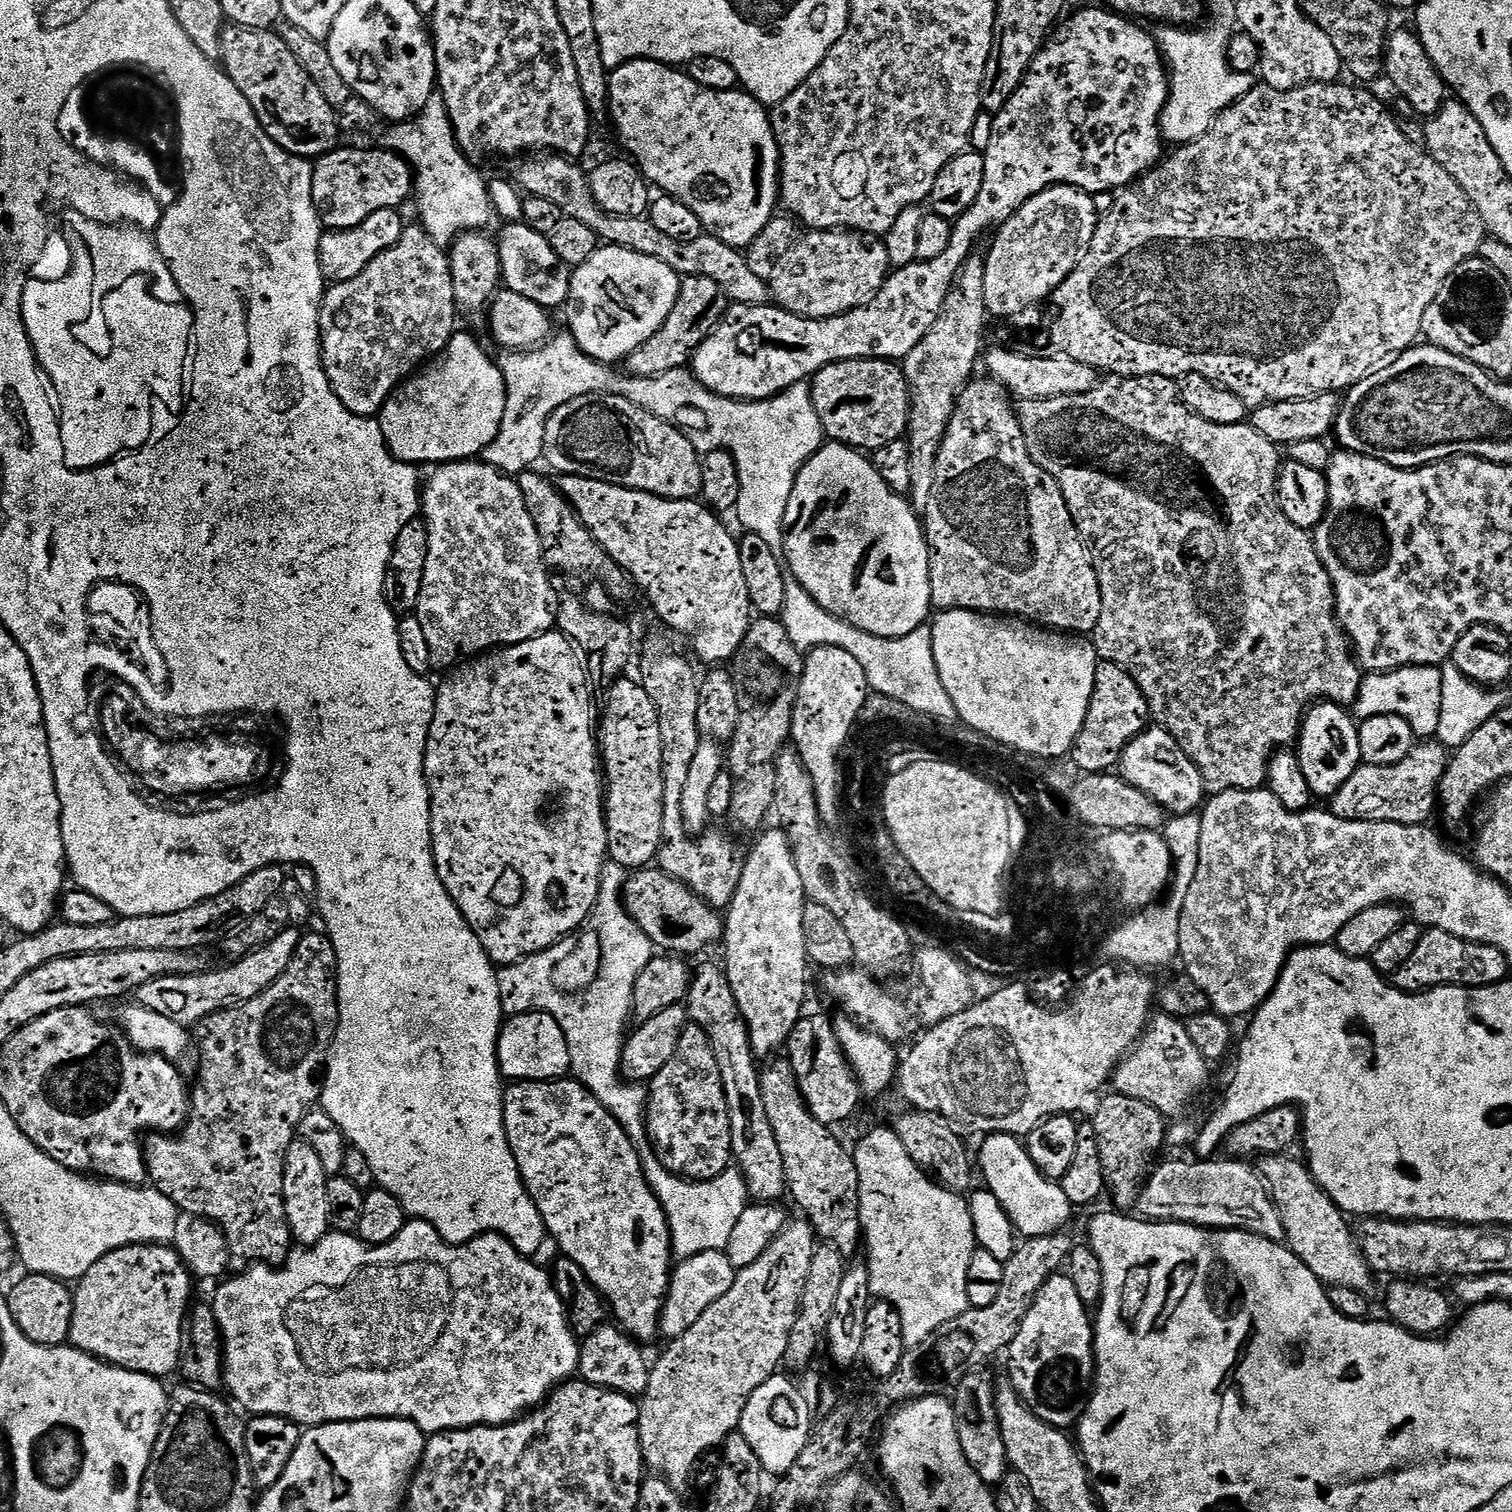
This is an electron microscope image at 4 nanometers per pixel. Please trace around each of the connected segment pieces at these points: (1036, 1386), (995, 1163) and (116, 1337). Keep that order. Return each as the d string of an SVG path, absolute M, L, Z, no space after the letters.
M1054 1274L1038 1290L1014 1342L1006 1350L1008 1376L1020 1399L1050 1426L1072 1430L1088 1405L1096 1375L1094 1320L1066 1274Z
M988 1134L983 1137L984 1145L980 1148L980 1168L978 1164L978 1172L984 1175L984 1180L986 1183L987 1191L992 1192L994 1194L994 1198L998 1198L998 1202L1002 1202L1002 1206L1006 1210L1006 1214L1012 1219L1012 1227L1015 1229L1017 1233L1021 1237L1027 1238L1030 1236L1045 1236L1046 1234L1050 1234L1051 1232L1059 1232L1061 1229L1065 1227L1064 1224L1064 1212L1060 1207L1065 1207L1066 1201L1064 1195L1062 1194L1062 1190L1060 1189L1059 1183L1055 1180L1048 1180L1044 1176L1040 1175L1040 1171L1034 1166L1034 1162L1030 1158L1030 1154L1028 1153L1027 1147L1017 1137L1015 1136L1005 1136L1003 1134Z
M131 1244L98 1258L74 1288L74 1314L68 1335L71 1347L131 1372L165 1378L180 1367L182 1326L188 1314L194 1277L168 1244Z

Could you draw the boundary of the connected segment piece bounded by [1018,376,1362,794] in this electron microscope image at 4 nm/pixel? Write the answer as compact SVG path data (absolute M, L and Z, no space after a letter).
M1171 376L1104 378L1086 394L1055 396L1049 400L1020 400L1018 415L1030 458L1034 458L1039 468L1058 482L1072 521L1090 549L1101 602L1100 617L1090 633L1090 643L1097 657L1105 664L1117 664L1134 680L1148 703L1151 719L1178 742L1192 767L1199 770L1199 783L1209 793L1263 789L1272 755L1297 743L1309 707L1323 701L1355 705L1362 679L1362 669L1356 663L1352 645L1336 619L1336 595L1330 576L1316 553L1316 541L1282 514L1276 499L1281 449L1272 444L1270 438L1258 434L1251 423L1206 422L1206 418L1181 404L1177 381Z

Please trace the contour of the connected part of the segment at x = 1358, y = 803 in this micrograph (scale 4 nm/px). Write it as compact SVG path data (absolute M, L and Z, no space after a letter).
M1420 742L1398 761L1390 766L1374 766L1361 763L1345 784L1330 798L1330 810L1343 820L1373 820L1374 822L1394 822L1395 824L1423 825L1428 815L1433 815L1437 807L1437 792L1440 779L1450 759L1449 749L1439 742Z

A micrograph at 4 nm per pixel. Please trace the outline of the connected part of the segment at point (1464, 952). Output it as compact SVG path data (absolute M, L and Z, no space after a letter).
M1429 928L1418 942L1418 950L1397 972L1391 973L1390 980L1402 992L1426 992L1429 988L1489 988L1509 979L1510 965L1498 950L1489 944L1479 944L1446 934L1446 930Z

